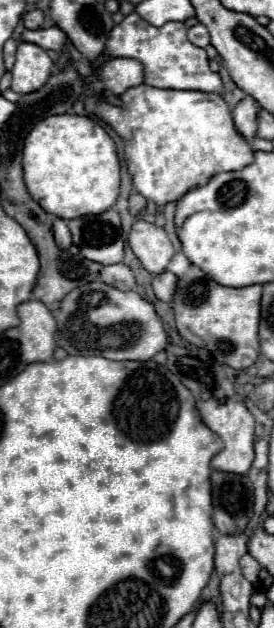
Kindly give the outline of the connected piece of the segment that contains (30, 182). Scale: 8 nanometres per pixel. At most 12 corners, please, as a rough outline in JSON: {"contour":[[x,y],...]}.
{"contour":[[90,116],[40,120],[24,182],[72,220],[110,210],[116,144]]}

